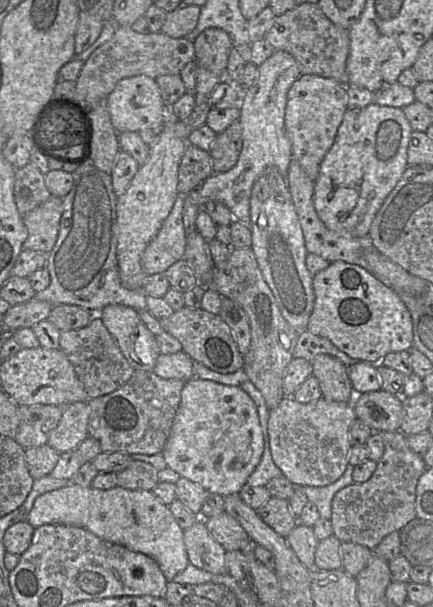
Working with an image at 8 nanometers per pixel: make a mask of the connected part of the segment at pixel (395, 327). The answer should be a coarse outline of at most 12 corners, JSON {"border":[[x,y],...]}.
{"border":[[361,266],[313,275],[306,330],[379,364],[413,347],[408,308]]}

